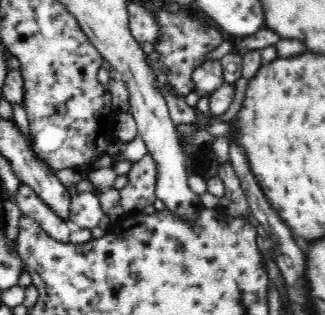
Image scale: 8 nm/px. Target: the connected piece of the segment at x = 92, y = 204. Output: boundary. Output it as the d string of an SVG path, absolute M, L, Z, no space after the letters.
M79 192L72 195L69 209L69 223L76 229L93 229L99 225L104 211L97 194Z

